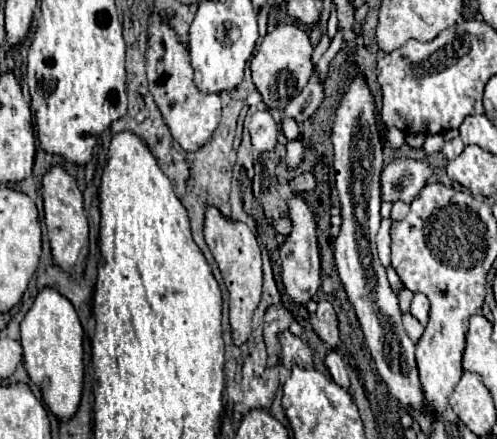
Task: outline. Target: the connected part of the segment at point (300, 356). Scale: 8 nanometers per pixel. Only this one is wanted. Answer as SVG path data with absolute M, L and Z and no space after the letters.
M285 330L279 336L279 342L281 342L281 362L283 362L283 366L287 366L287 368L291 368L291 364L297 364L299 368L311 368L313 366L311 350L301 338L297 338L289 330Z

